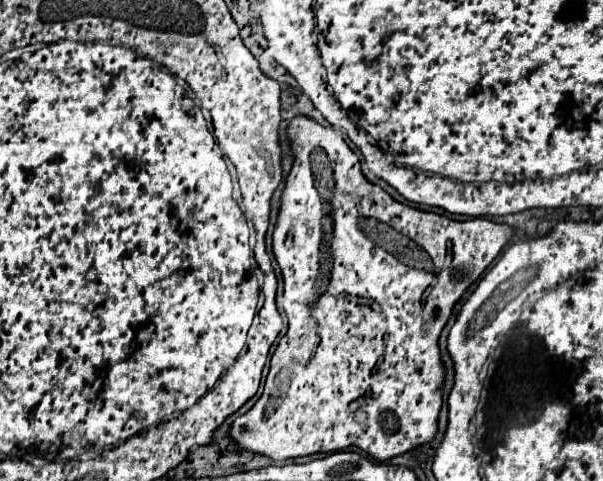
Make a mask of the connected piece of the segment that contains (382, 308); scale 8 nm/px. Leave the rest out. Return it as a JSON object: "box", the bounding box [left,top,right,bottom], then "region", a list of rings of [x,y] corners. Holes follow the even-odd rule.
{"box":[229,114,517,462],"region":[[[297,114],[289,126],[287,126],[287,138],[289,138],[289,144],[291,144],[291,152],[293,152],[293,166],[291,166],[291,172],[287,176],[287,182],[285,182],[285,188],[283,188],[283,194],[281,194],[281,208],[279,208],[279,216],[277,216],[277,224],[275,224],[275,230],[273,230],[273,254],[275,254],[275,260],[281,268],[281,274],[283,274],[283,282],[285,282],[285,292],[283,292],[283,310],[286,314],[288,322],[287,333],[281,338],[281,342],[277,344],[275,352],[273,352],[273,358],[271,358],[271,368],[269,368],[269,374],[267,374],[267,382],[265,382],[265,390],[261,394],[261,398],[255,402],[255,406],[245,412],[243,416],[235,418],[233,424],[231,424],[231,430],[229,430],[229,438],[233,440],[233,444],[241,450],[247,450],[247,452],[255,452],[255,454],[261,454],[261,456],[267,456],[275,462],[281,462],[281,460],[287,460],[287,458],[297,458],[297,456],[309,456],[309,454],[317,454],[317,452],[333,452],[333,450],[343,450],[347,446],[357,446],[361,448],[363,452],[371,454],[375,460],[379,462],[387,462],[389,458],[393,456],[399,456],[399,454],[405,454],[417,446],[423,446],[423,444],[429,444],[435,436],[437,436],[437,422],[439,422],[439,412],[441,412],[441,406],[443,406],[443,384],[445,384],[445,366],[443,366],[443,360],[441,358],[429,358],[429,354],[433,354],[431,350],[439,350],[439,336],[441,336],[441,330],[445,328],[445,324],[449,322],[451,314],[453,314],[453,306],[463,298],[463,294],[469,290],[471,284],[475,284],[481,274],[485,272],[485,268],[499,256],[499,252],[503,250],[503,246],[517,234],[517,230],[513,226],[507,226],[507,224],[497,224],[497,222],[491,222],[491,220],[485,220],[485,218],[473,218],[473,220],[451,220],[443,214],[437,214],[437,212],[425,212],[425,210],[419,210],[419,208],[413,208],[413,206],[407,206],[407,204],[401,204],[397,200],[393,200],[381,186],[375,186],[371,184],[363,172],[361,172],[361,164],[359,164],[359,158],[357,154],[347,146],[347,142],[343,140],[341,132],[335,130],[335,128],[323,128],[319,126],[313,118],[305,116],[305,114]],[[315,146],[321,146],[325,148],[329,160],[331,160],[331,166],[333,166],[333,178],[335,178],[335,188],[333,188],[333,198],[327,202],[329,204],[329,214],[327,214],[327,208],[325,208],[325,200],[321,198],[319,190],[315,188],[315,180],[313,180],[313,174],[311,166],[309,166],[309,154]],[[367,216],[375,216],[377,220],[381,222],[387,222],[389,226],[393,226],[395,230],[403,232],[405,236],[409,236],[411,240],[415,240],[421,248],[425,248],[433,260],[433,266],[435,266],[435,272],[425,272],[425,270],[415,270],[415,268],[409,268],[405,264],[401,264],[395,256],[391,256],[389,252],[385,252],[383,248],[375,246],[361,230],[359,230],[359,218],[367,218]],[[329,218],[333,222],[333,232],[329,234],[329,252],[331,252],[331,258],[333,258],[333,266],[331,266],[331,274],[327,278],[327,290],[317,298],[317,278],[321,276],[321,244],[325,240],[325,232],[323,232],[323,220]],[[367,396],[367,402],[365,402],[365,412],[367,412],[367,424],[357,424],[355,422],[355,412],[349,410],[351,402],[357,402],[359,398]]]}

